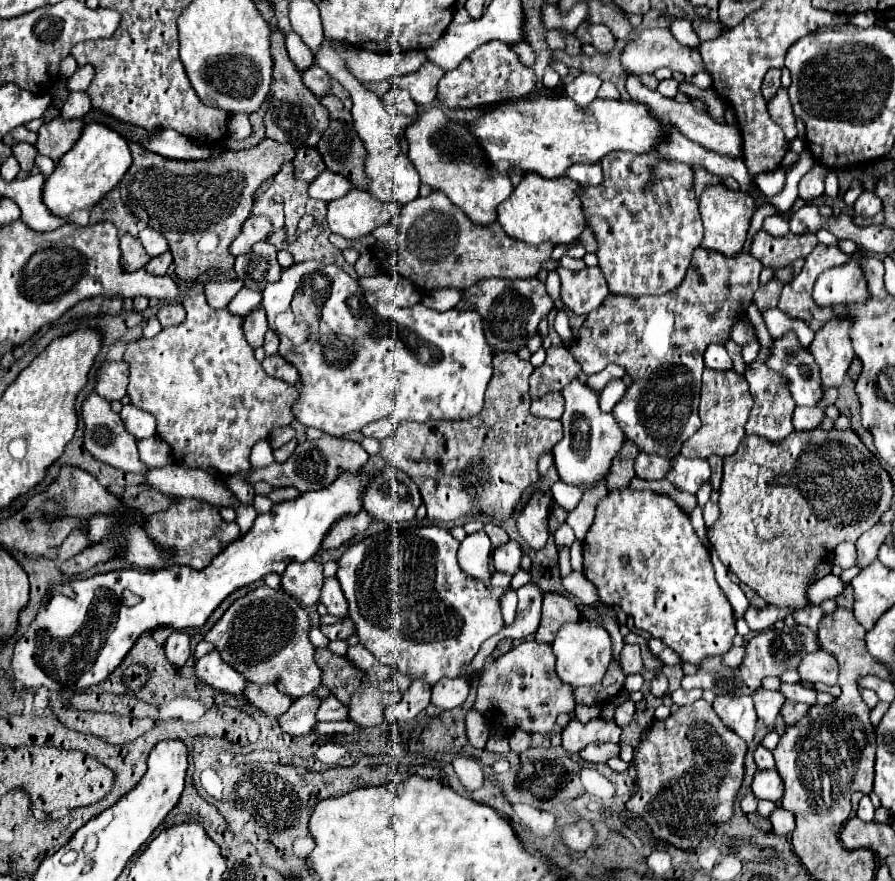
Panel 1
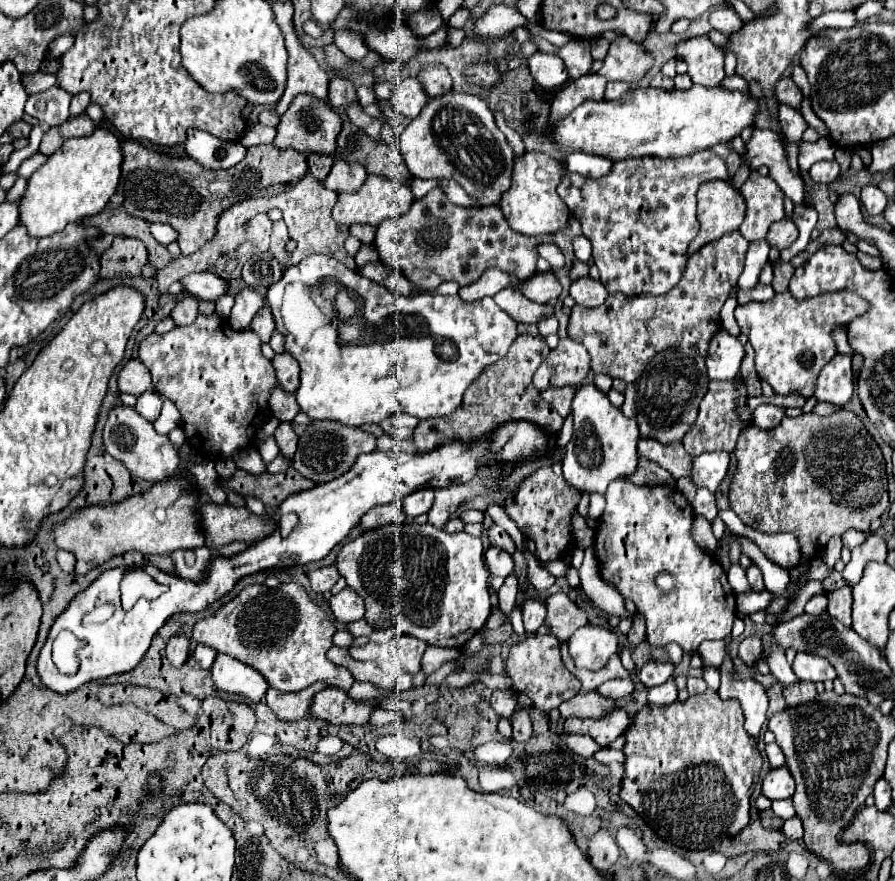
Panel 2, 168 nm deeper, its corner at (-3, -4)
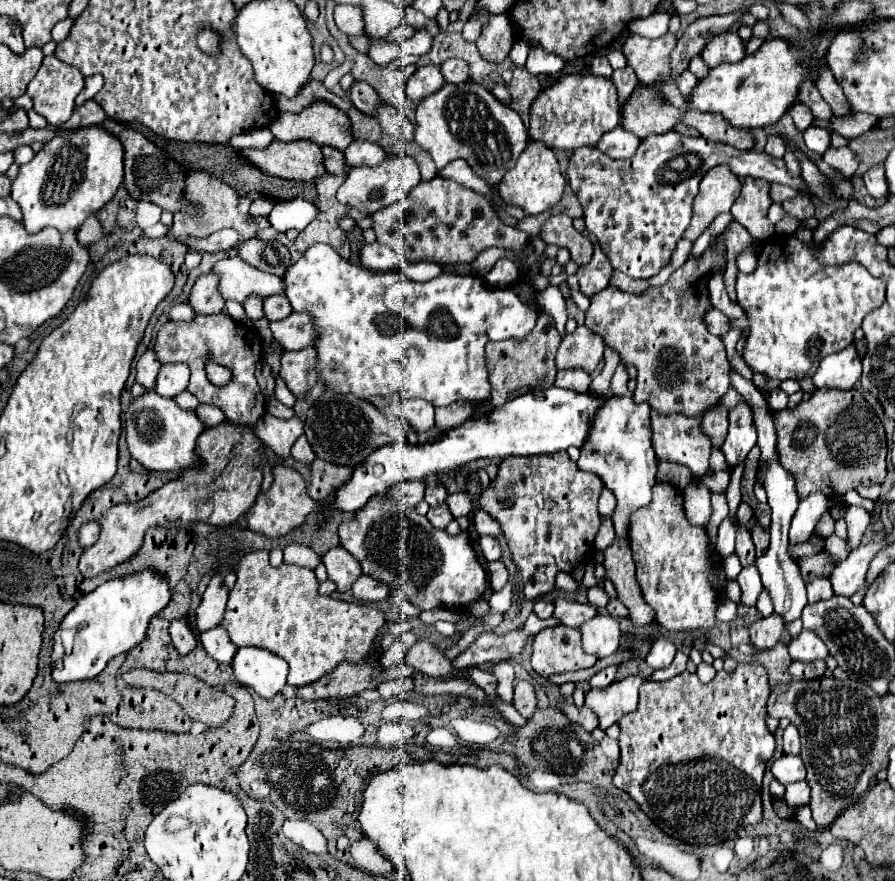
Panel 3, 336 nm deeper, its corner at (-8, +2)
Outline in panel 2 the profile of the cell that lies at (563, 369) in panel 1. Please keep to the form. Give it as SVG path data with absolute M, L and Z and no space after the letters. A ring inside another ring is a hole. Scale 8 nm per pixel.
M562 338L558 346L548 354L548 358L536 370L532 382L544 392L552 386L582 386L590 370L590 358L582 344L572 338Z

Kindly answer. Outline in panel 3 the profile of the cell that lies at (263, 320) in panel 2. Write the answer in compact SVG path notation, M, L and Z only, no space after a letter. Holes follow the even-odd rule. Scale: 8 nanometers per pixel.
M275 294L275 296L267 296L265 298L265 316L267 316L269 322L283 320L289 314L291 314L291 302L287 300L287 296Z

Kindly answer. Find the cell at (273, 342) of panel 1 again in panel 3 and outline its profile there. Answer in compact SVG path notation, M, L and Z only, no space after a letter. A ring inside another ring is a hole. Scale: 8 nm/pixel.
M293 312L269 326L283 350L303 350L315 346L311 344L311 340L315 340L315 326L311 324L311 316L307 316L307 312Z

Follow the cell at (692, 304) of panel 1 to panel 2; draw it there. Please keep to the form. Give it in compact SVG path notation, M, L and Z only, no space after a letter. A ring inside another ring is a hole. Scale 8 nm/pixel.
M732 232L718 242L700 248L688 258L686 270L678 286L664 296L624 296L610 294L606 302L598 308L574 306L568 322L568 336L582 342L590 354L590 368L594 374L608 374L612 378L622 378L626 382L626 400L622 412L634 416L640 428L640 438L654 438L656 442L670 444L684 438L684 434L694 426L698 416L698 406L708 390L706 374L706 352L710 338L720 328L720 310L724 302L736 288L740 274L744 272L744 258L748 250L748 240L740 232Z

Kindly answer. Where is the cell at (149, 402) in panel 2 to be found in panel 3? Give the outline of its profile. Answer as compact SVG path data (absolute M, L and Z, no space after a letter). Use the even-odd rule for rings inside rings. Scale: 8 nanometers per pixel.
M165 364L161 366L161 372L157 376L155 392L161 396L175 398L189 386L189 376L191 370L187 368L187 364Z

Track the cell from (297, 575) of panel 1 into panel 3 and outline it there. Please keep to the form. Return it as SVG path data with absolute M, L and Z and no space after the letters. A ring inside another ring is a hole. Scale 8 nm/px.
M343 546L331 548L321 560L325 562L327 574L337 584L339 592L351 590L351 584L363 574L363 570L359 568L359 562Z

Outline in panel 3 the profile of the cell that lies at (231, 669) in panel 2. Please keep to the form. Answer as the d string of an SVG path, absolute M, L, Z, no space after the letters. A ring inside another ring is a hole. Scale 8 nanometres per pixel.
M239 648L231 666L237 682L253 688L263 698L273 698L287 684L287 662L281 656L275 656L273 652L267 652L263 648Z

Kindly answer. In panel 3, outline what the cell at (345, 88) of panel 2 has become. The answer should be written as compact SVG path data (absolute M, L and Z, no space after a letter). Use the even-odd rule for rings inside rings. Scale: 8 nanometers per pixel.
M355 82L349 92L349 98L355 104L355 108L359 108L363 114L371 114L371 116L375 116L379 106L383 106L377 90L373 86L369 86L367 82Z

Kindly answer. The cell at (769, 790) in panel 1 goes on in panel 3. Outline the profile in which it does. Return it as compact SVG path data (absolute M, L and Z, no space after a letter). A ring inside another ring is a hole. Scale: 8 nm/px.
M783 756L779 760L773 762L771 772L775 774L775 778L781 784L791 784L795 780L803 780L805 778L805 768L803 768L803 760L799 756Z

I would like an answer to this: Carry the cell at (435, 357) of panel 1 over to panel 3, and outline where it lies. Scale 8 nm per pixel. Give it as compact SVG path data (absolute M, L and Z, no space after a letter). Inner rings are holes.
M315 244L311 246L293 266L289 266L287 274L285 274L285 296L291 300L291 306L295 312L307 310L315 316L315 324L319 330L319 338L317 338L317 356L319 356L319 378L327 384L329 390L337 390L341 394L355 394L363 400L369 400L371 396L383 396L389 404L393 404L395 400L405 400L405 398L425 398L427 402L431 402L433 406L449 406L457 400L487 400L491 396L491 384L489 384L489 372L487 372L487 362L485 362L485 346L491 340L525 340L527 334L533 330L539 310L531 308L529 304L525 304L519 294L513 288L491 288L489 284L483 282L481 276L473 276L473 274L455 274L455 272L447 272L443 270L437 278L429 280L429 282L415 282L411 278L407 278L405 272L399 270L391 270L391 272L375 272L375 270L367 270L363 266L355 266L347 260L343 260L329 244Z

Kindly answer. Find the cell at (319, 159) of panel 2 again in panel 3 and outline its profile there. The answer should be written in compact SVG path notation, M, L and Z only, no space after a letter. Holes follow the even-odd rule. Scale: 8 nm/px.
M323 146L323 156L325 156L325 168L329 174L341 174L345 176L347 172L347 164L345 164L345 156L341 150L337 148L329 148L329 146Z

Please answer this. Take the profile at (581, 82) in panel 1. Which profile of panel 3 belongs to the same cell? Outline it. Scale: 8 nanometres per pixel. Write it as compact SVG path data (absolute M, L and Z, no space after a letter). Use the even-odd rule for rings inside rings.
M593 74L561 76L553 86L541 90L539 96L533 100L531 112L529 112L529 140L539 140L553 150L575 150L581 146L593 146L601 140L605 132L613 130L619 124L619 108L621 106L617 102L615 84L611 80L605 80Z

